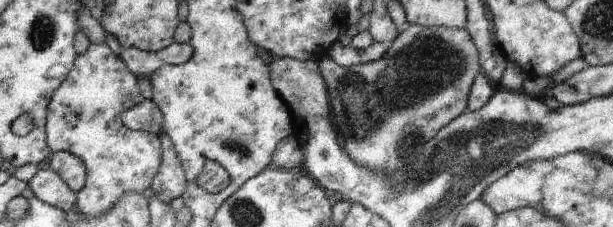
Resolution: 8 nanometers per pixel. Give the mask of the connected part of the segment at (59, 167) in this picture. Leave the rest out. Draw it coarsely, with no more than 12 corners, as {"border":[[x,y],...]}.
{"border":[[68,151],[53,153],[49,168],[76,194],[86,167]]}

